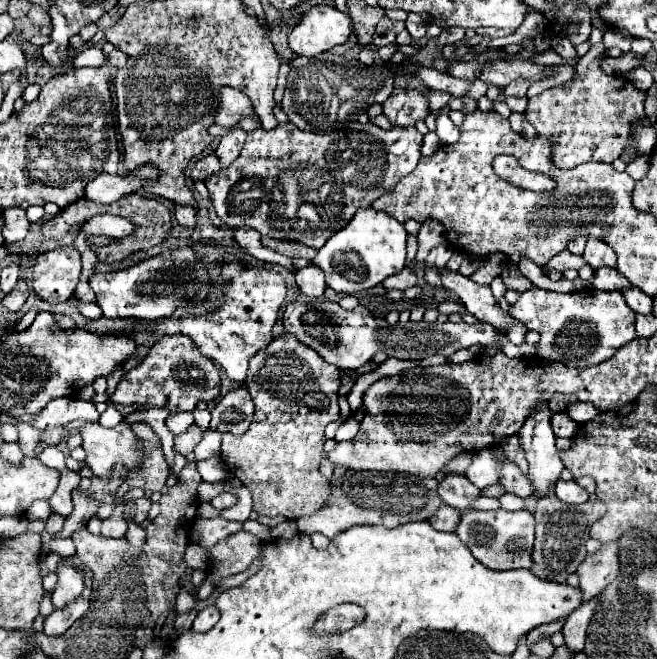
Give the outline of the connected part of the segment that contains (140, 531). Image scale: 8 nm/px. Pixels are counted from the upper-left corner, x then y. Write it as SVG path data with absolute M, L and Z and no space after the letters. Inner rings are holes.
M132 523L132 525L128 527L128 531L124 533L124 539L126 539L130 545L136 545L136 547L140 549L140 545L144 545L144 541L146 541L146 529L140 527L140 525L136 525L136 523Z

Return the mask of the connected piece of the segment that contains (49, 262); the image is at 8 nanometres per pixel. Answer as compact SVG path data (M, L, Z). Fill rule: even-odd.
M61 246L46 252L34 263L34 293L42 301L62 303L72 297L81 271L81 253L73 246Z

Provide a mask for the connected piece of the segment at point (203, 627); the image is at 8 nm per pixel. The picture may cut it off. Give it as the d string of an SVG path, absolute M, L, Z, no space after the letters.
M208 605L208 607L204 607L202 611L198 611L198 615L196 615L196 619L194 619L194 631L196 633L204 633L204 631L210 631L216 623L218 623L218 617L220 617L220 613L218 613L218 609L214 607L214 605Z

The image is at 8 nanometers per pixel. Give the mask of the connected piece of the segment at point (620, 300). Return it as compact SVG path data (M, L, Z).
M532 287L518 297L508 313L528 331L540 333L540 357L550 361L562 361L568 367L600 365L636 337L636 315L632 313L632 309L628 309L626 299L620 291L584 289L564 295Z

